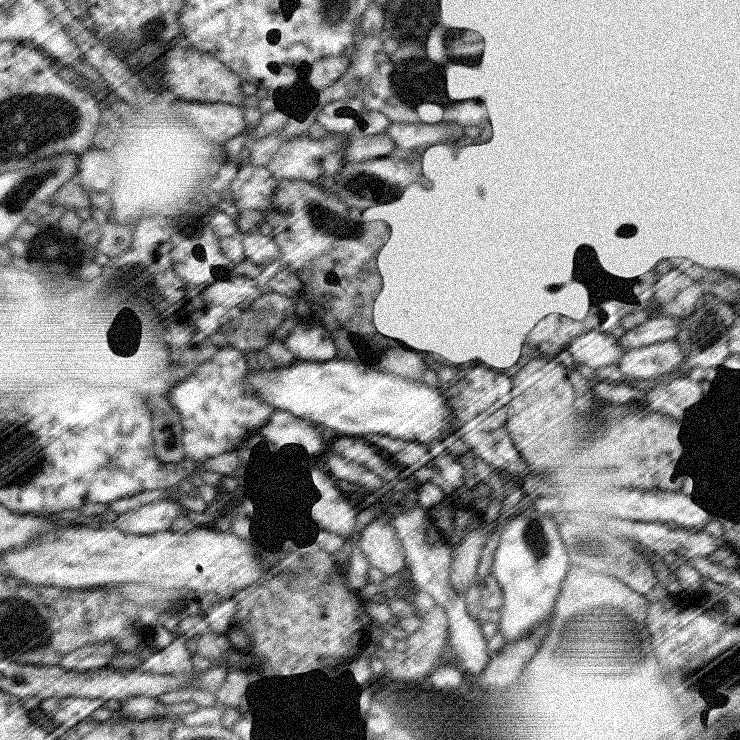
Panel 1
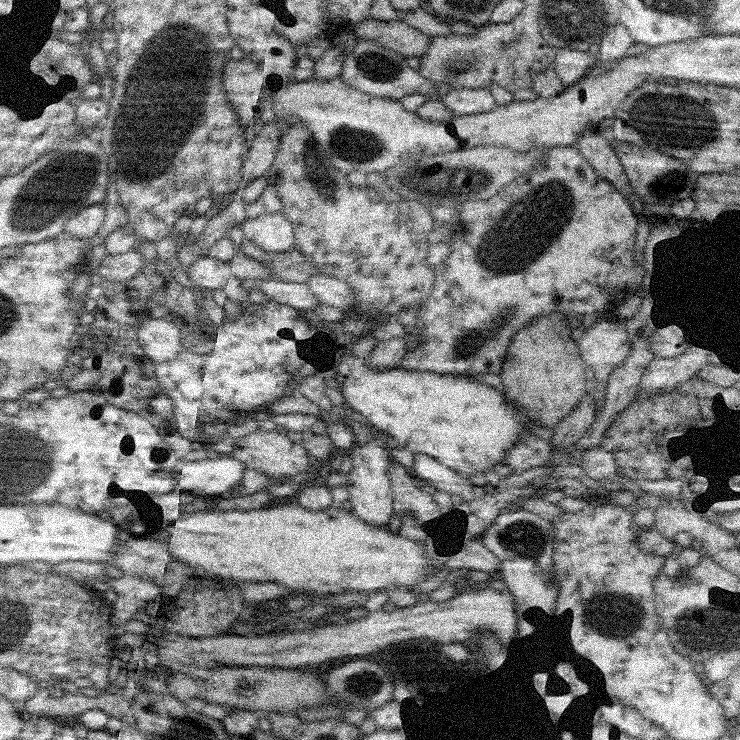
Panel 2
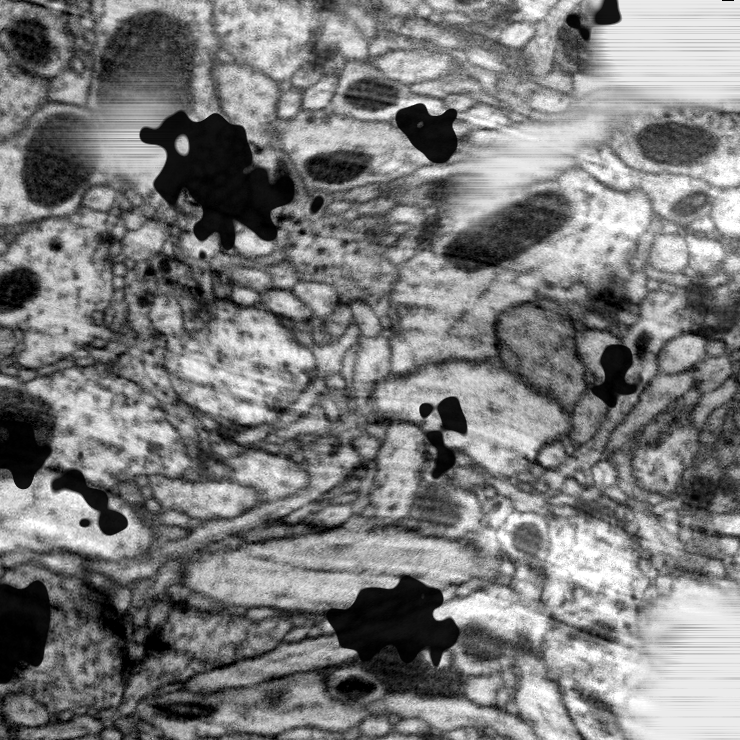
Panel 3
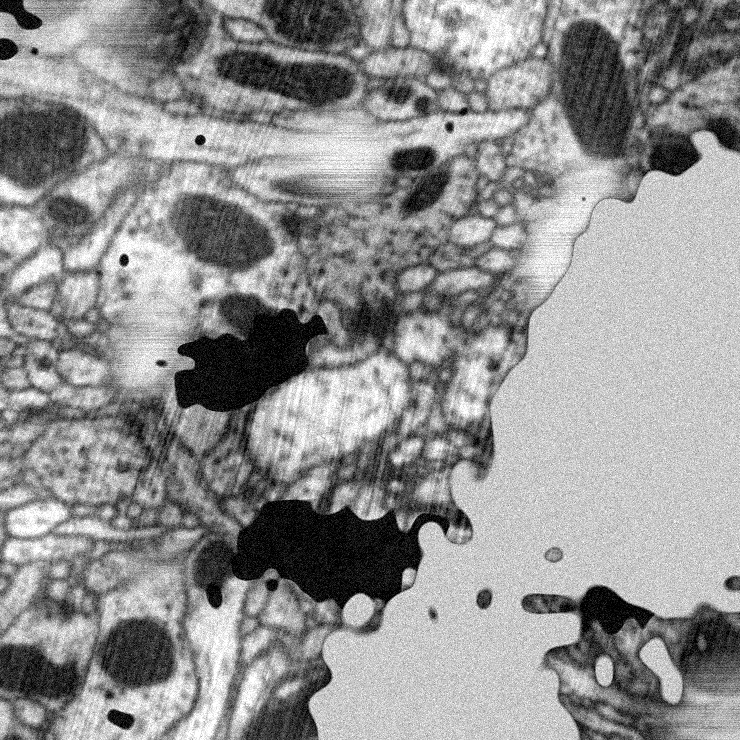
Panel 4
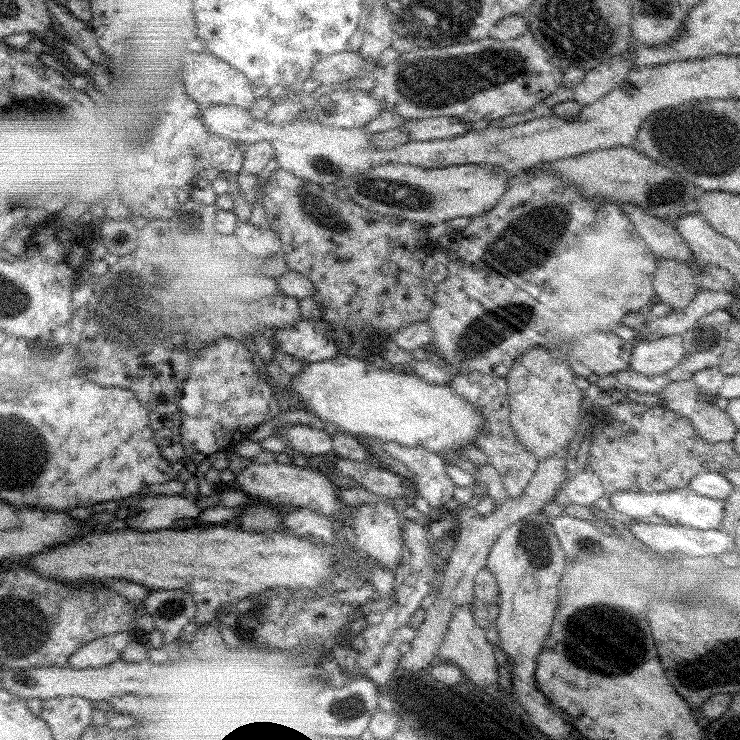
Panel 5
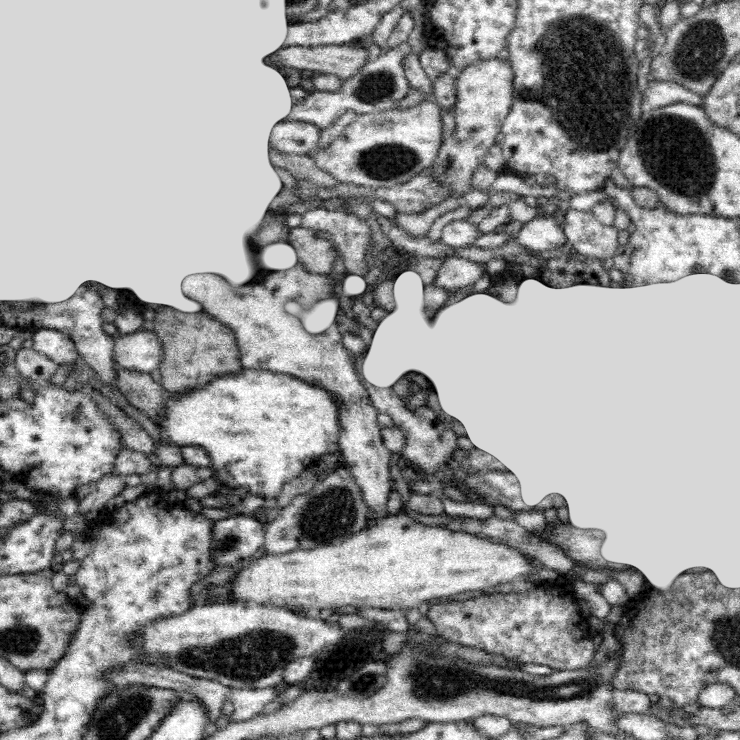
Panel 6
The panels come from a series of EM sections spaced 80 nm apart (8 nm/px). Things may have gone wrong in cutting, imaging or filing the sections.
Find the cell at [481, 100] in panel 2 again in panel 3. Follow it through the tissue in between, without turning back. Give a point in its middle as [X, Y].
[481, 116]

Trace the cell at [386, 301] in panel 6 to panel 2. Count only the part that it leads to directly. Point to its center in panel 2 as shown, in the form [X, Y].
[330, 292]

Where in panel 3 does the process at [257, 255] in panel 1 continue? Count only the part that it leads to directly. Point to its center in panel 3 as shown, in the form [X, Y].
[253, 243]

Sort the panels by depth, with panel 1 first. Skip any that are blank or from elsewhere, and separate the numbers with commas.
1, 5, 4, 2, 3, 6

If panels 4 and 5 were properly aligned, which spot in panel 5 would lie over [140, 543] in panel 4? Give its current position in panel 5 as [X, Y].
[601, 530]

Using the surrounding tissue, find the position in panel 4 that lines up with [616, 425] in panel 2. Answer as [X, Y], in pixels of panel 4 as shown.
[129, 443]

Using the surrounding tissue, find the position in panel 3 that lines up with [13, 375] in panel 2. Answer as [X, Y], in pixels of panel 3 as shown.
[32, 346]

